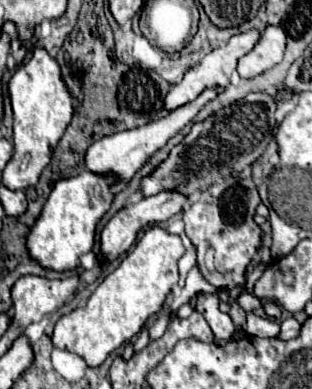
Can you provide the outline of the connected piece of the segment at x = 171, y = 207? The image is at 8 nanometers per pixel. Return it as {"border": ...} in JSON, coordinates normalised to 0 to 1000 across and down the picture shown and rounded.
{"border":[[[449,494],[423,499],[407,524],[353,560],[346,576],[333,581],[327,602],[321,602],[314,679],[321,684],[346,684],[359,668],[372,668],[385,653],[397,653],[429,627],[449,586],[532,571],[538,560],[551,560],[558,550],[571,550],[590,535],[596,519],[603,519],[596,504],[583,504],[571,494],[513,494],[500,504],[481,504],[481,509],[462,509]]]}

